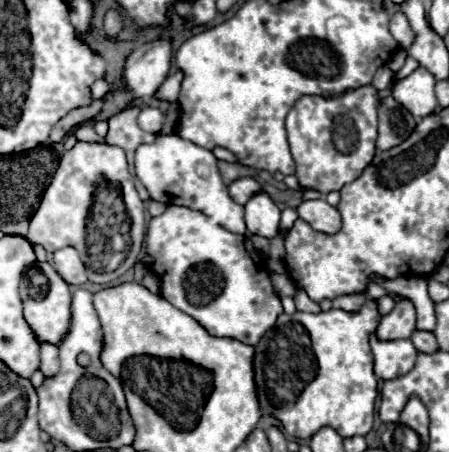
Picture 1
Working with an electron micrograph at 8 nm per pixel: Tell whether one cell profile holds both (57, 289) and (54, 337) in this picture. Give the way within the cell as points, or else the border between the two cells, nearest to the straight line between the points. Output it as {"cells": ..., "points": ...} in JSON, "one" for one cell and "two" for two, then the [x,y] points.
{"cells":"one","points":[[50,313]]}

